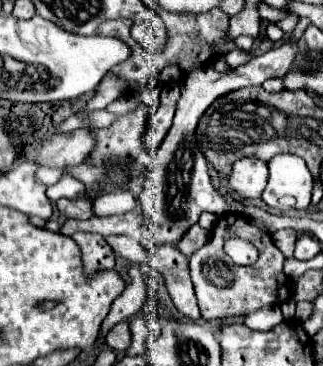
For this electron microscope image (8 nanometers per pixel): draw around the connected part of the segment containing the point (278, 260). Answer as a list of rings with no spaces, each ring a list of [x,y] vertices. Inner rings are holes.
[[[222,214],[212,230],[210,242],[190,256],[190,274],[192,274],[202,318],[214,320],[214,318],[228,318],[228,316],[244,316],[248,312],[260,310],[262,306],[282,302],[284,300],[282,288],[288,282],[286,274],[282,272],[282,266],[284,266],[284,256],[274,246],[268,232],[252,226],[242,214]],[[232,236],[240,236],[258,248],[256,264],[238,266],[224,254],[222,244]]]

